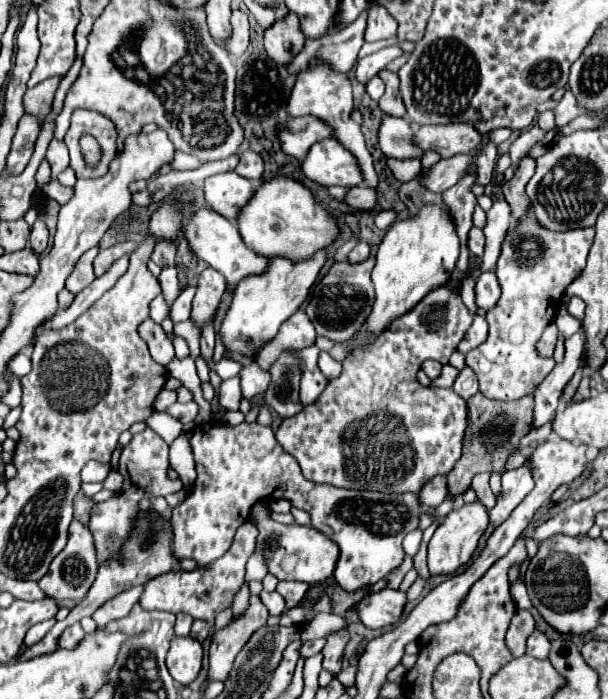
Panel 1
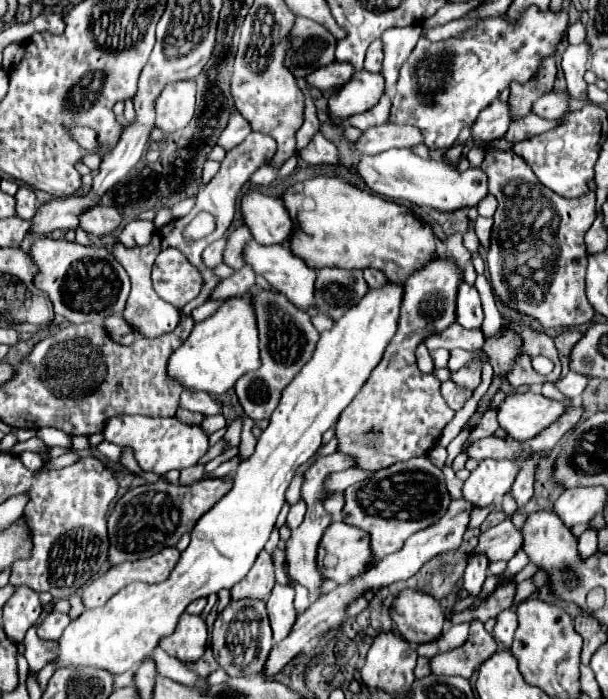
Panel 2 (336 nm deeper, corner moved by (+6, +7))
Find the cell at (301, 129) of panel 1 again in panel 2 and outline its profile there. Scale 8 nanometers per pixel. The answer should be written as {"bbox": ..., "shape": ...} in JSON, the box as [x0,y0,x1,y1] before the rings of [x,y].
{"bbox":[328,70,384,124],"shape":[[[368,70],[354,72],[354,76],[330,96],[328,106],[332,122],[340,124],[352,114],[370,110],[372,106],[376,106],[382,94],[384,94],[382,74],[372,74]]]}

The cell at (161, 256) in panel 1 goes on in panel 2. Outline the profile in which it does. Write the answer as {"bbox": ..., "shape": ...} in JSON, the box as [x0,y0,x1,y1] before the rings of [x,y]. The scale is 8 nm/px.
{"bbox":[78,204,122,236],"shape":[[[96,204],[96,206],[86,208],[78,220],[80,220],[80,228],[84,232],[94,234],[94,236],[102,236],[102,234],[110,234],[112,230],[116,230],[118,224],[122,222],[122,216],[116,208]]]}

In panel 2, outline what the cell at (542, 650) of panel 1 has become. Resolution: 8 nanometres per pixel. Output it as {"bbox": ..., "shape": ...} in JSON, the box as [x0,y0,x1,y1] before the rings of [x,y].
{"bbox":[494,608,516,648],"shape":[[[510,608],[510,610],[502,610],[498,616],[496,616],[496,626],[494,626],[494,638],[504,646],[504,648],[510,648],[512,646],[512,638],[514,638],[514,632],[516,632],[516,612]]]}

